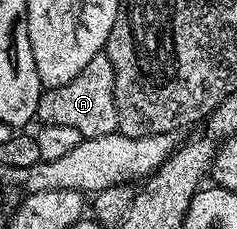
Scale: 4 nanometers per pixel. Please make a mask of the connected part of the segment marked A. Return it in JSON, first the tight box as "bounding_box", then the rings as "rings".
{"bounding_box":[37,53,118,139],"rings":[[[103,53],[92,57],[92,61],[88,61],[88,65],[84,65],[84,69],[79,75],[72,77],[72,81],[68,81],[68,85],[63,87],[48,87],[43,90],[38,102],[37,122],[40,121],[39,124],[42,125],[69,125],[71,129],[76,129],[76,133],[80,133],[83,139],[113,135],[118,130],[115,85],[116,77],[112,69],[112,61],[108,56]]]}

